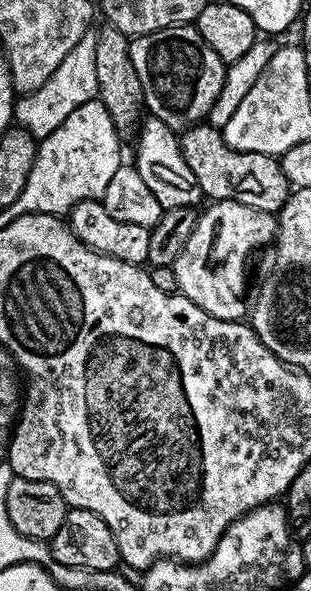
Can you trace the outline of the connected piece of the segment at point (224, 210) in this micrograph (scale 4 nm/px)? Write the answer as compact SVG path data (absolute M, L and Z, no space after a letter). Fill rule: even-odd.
M221 199L210 204L207 212L195 220L193 233L185 241L185 249L174 261L178 294L193 301L202 311L218 319L239 321L248 314L247 258L259 243L270 244L277 230L272 212L258 211L237 201Z

